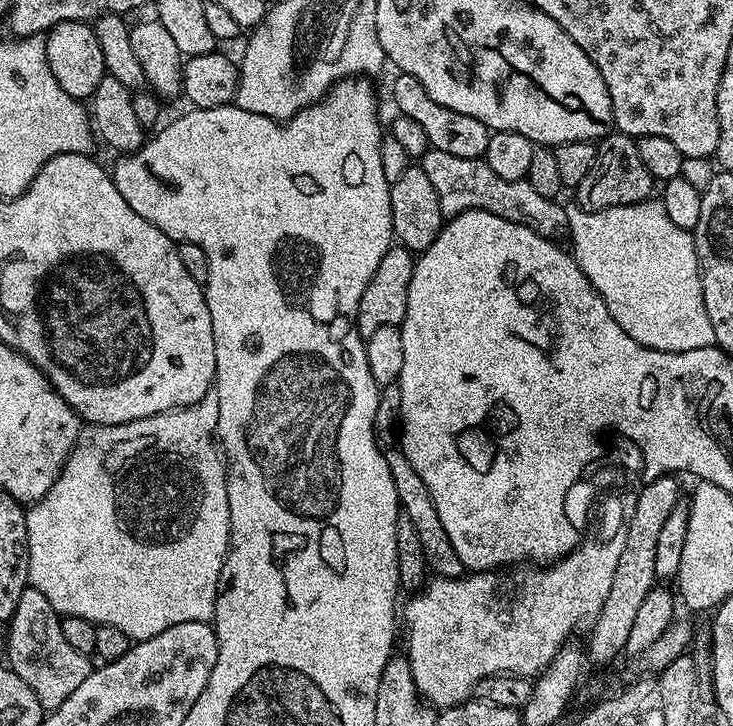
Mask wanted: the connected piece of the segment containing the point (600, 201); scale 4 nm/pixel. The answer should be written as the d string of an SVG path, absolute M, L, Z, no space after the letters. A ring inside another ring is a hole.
M613 130L596 144L594 166L590 166L586 178L582 178L580 185L575 188L575 203L587 212L637 204L653 195L652 187L654 181L650 170L646 170L646 166L642 166L642 158L638 158L636 140L624 132Z

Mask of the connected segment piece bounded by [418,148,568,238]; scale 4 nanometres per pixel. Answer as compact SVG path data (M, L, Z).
M433 148L424 156L419 157L418 167L426 174L426 178L430 178L430 183L432 183L434 190L438 193L438 206L446 218L451 218L470 210L482 210L490 214L498 214L498 218L506 218L506 222L524 224L530 230L534 230L538 234L549 238L557 235L555 233L556 228L564 230L568 227L568 213L565 205L562 206L560 202L550 198L542 198L542 194L538 194L538 190L534 190L534 186L530 186L527 178L523 180L498 178L498 174L494 174L494 170L490 170L490 166L483 158L479 160L457 158L455 154L442 154L442 150Z

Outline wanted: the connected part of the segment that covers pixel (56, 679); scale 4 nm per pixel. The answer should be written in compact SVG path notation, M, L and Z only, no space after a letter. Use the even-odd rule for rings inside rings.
M31 586L25 588L22 598L18 598L18 606L14 610L12 619L7 625L8 631L8 660L11 670L34 690L40 700L40 705L46 710L62 706L82 682L94 670L93 661L89 657L78 654L66 637L62 635L60 613L46 602L46 594L42 594Z

